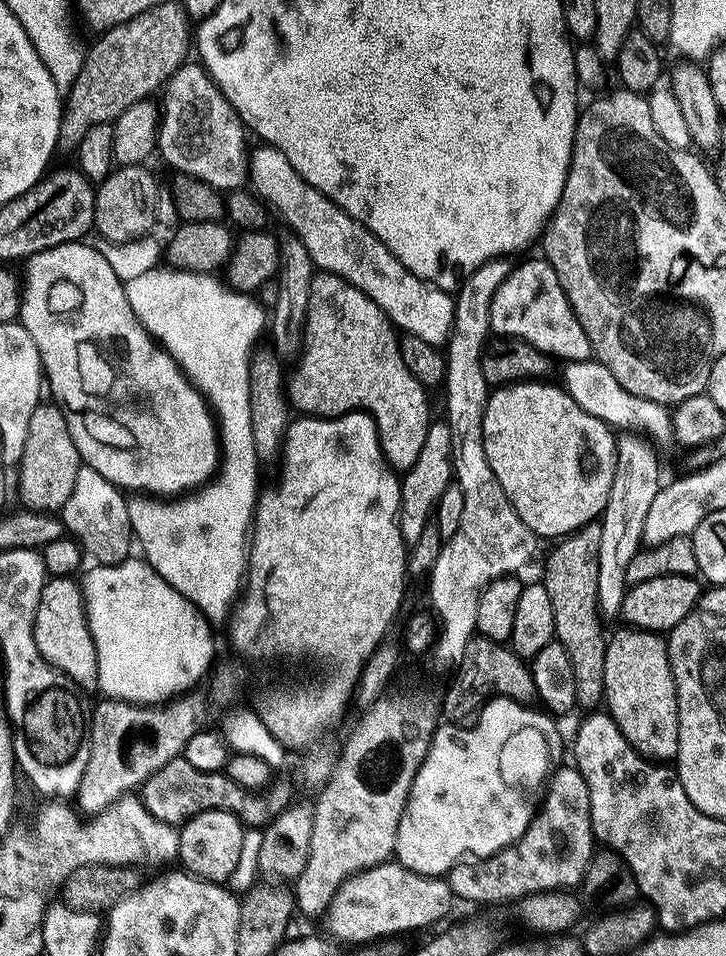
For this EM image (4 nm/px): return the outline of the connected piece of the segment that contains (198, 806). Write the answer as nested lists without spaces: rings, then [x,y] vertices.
[[[183,758],[170,762],[164,769],[154,774],[142,787],[142,799],[146,810],[158,818],[160,823],[181,828],[198,814],[222,810],[239,817],[252,830],[267,827],[287,808],[293,807],[292,788],[288,784],[273,783],[266,794],[253,794],[242,790],[242,786],[231,783],[224,774],[199,772]]]

